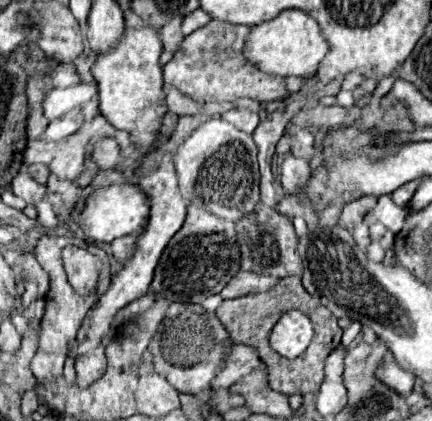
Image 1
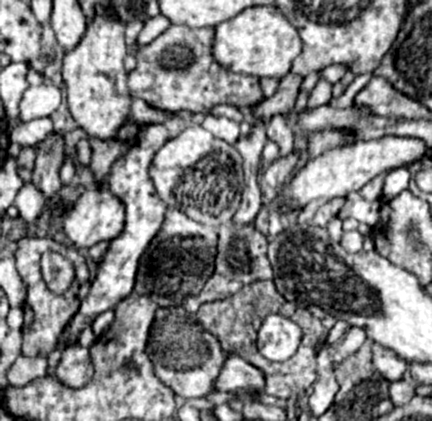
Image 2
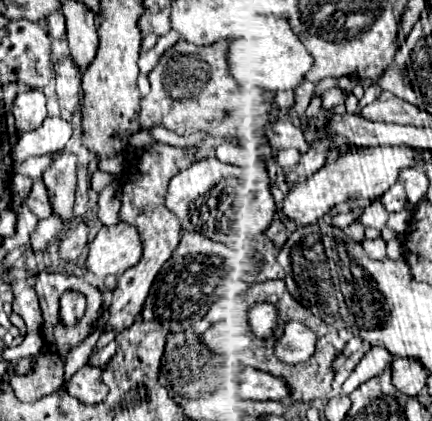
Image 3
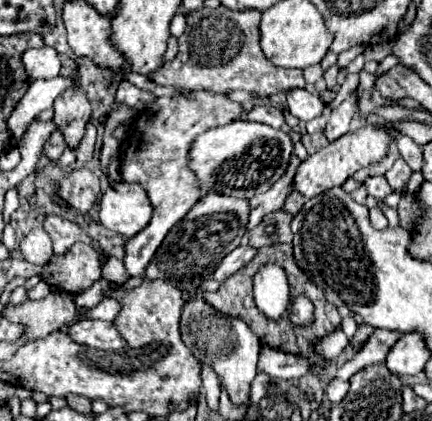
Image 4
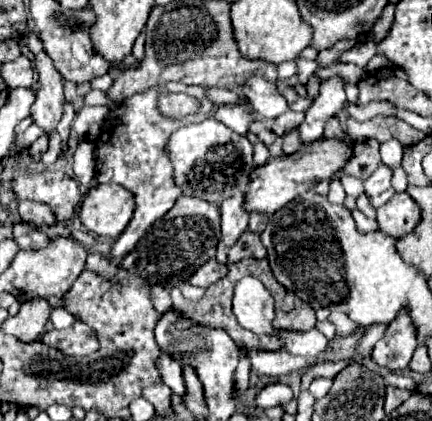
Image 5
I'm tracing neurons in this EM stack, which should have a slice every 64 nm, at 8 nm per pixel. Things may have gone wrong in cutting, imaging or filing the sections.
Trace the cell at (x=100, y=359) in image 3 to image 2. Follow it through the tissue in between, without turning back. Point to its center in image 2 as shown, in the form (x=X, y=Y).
(x=100, y=325)

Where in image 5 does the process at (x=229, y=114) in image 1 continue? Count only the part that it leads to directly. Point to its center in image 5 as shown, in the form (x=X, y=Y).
(x=240, y=119)

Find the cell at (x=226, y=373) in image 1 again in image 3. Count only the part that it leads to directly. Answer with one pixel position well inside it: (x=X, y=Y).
(x=257, y=386)

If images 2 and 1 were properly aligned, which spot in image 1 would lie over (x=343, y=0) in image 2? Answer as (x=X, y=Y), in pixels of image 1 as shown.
(x=369, y=4)

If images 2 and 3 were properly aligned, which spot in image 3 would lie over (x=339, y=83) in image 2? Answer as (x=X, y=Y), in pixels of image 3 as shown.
(x=348, y=96)

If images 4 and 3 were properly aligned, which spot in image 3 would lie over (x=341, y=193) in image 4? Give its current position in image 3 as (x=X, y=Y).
(x=329, y=224)

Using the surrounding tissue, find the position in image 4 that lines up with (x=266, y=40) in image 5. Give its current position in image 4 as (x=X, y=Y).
(x=295, y=46)

